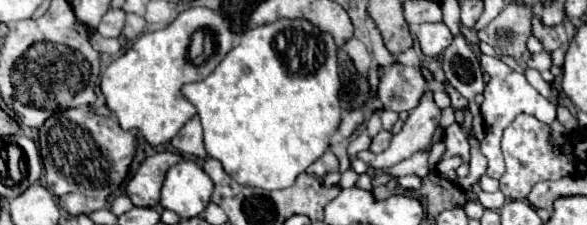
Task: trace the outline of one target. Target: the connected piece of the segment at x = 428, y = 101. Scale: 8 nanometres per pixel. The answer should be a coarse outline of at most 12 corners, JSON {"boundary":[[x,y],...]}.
{"boundary":[[425,90],[403,130],[385,152],[365,150],[358,158],[387,170],[431,144],[441,108]]}

